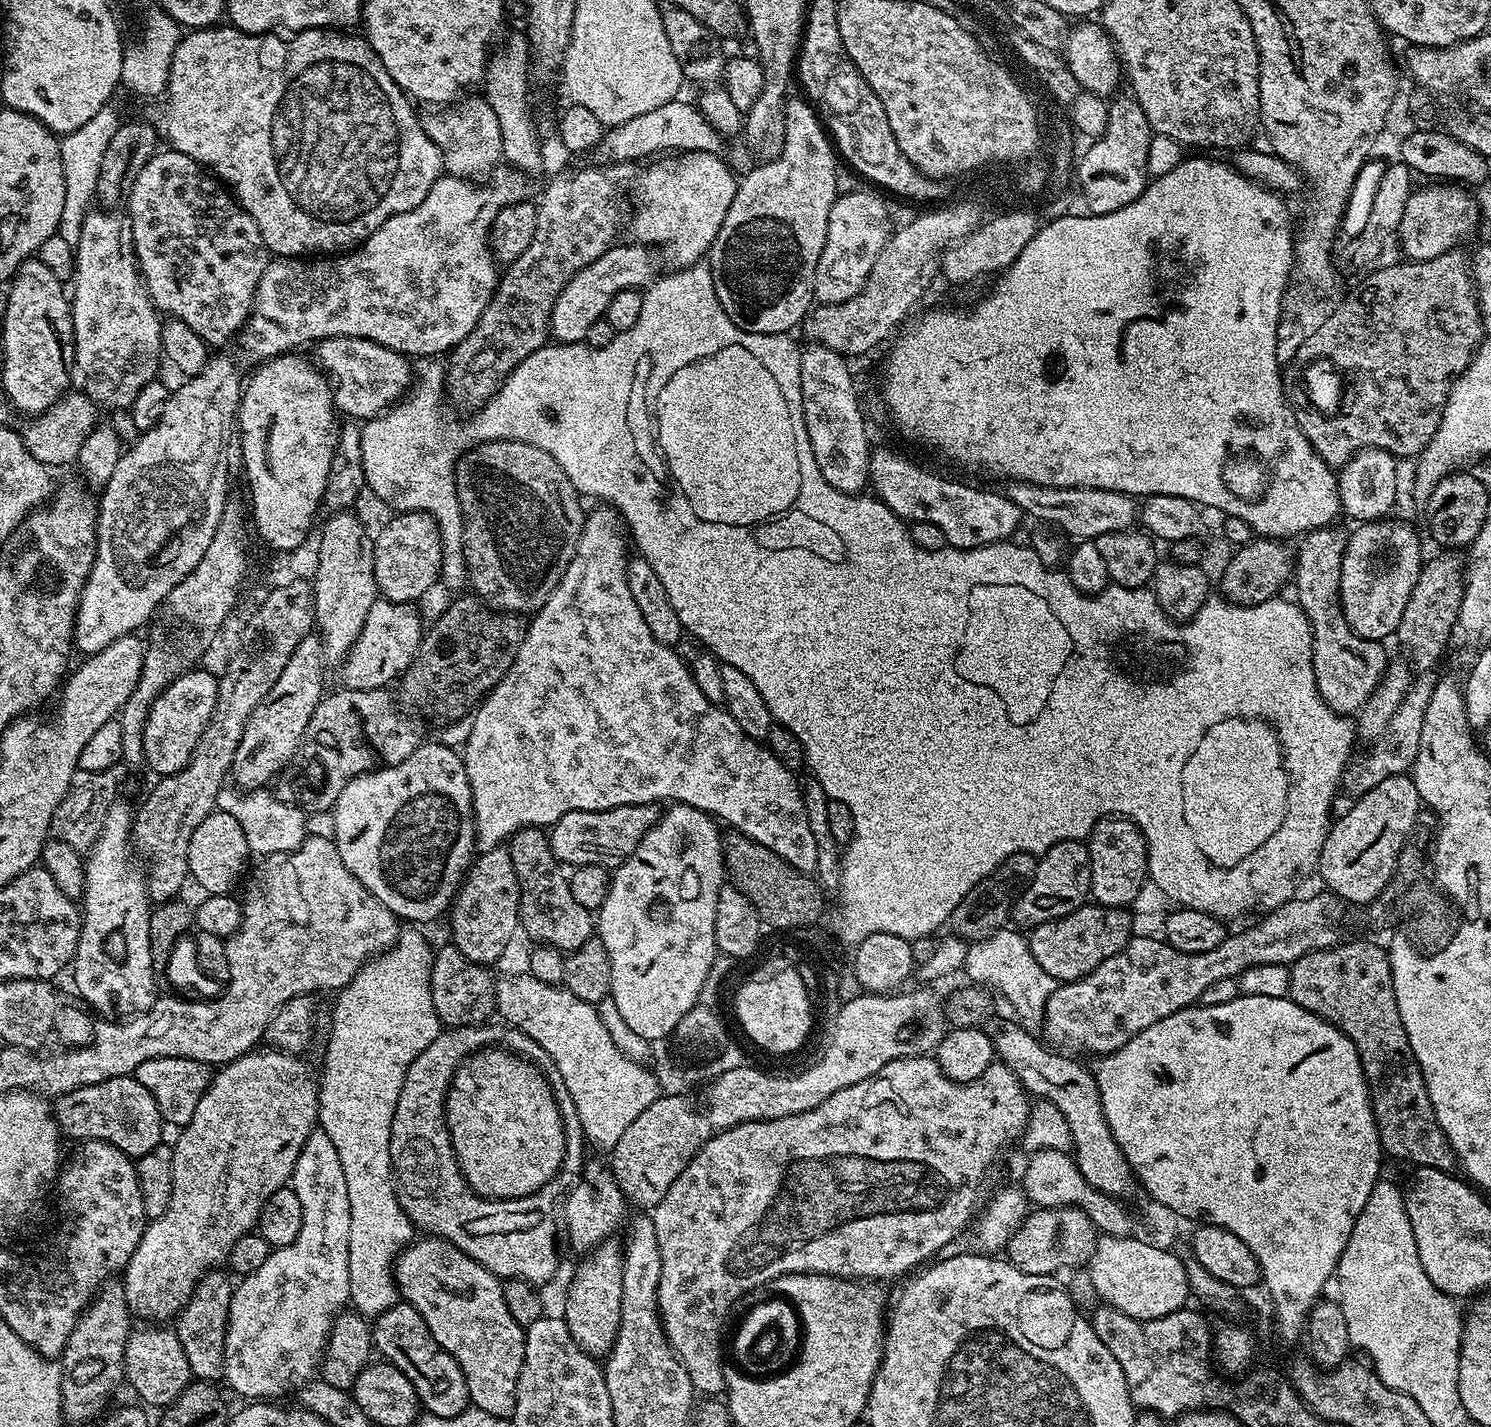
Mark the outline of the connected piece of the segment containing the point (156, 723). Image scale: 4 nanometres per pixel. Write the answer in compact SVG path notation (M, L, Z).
M193 670L179 676L160 693L144 723L144 764L156 771L157 777L169 776L188 765L196 744L208 728L208 720L216 705L218 680L208 672Z

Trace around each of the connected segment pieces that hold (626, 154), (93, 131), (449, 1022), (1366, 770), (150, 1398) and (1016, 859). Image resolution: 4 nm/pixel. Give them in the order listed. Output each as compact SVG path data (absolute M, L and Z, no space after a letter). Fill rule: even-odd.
M677 98L658 106L658 110L650 110L647 114L638 114L638 118L630 118L630 122L622 122L617 128L608 128L605 131L602 141L603 151L608 151L608 156L612 160L636 160L642 156L650 156L654 152L662 152L667 149L667 153L686 152L715 152L719 153L722 135L706 120L695 103L687 104L684 98Z
M109 104L94 114L89 122L80 126L78 130L65 133L60 140L63 178L66 181L66 199L63 202L62 218L59 219L57 235L75 247L82 234L82 222L85 221L93 202L101 174L103 155L114 138L114 133L120 128L122 117L115 109L115 105Z
M444 942L440 949L436 948L431 957L430 997L434 1000L434 1009L440 1019L441 1025L457 1028L458 1026L474 1026L483 1024L489 1019L488 1015L496 1012L496 980L491 976L489 969L478 962L470 962L462 950L458 950L452 943Z
M1424 674L1413 679L1412 688L1402 698L1402 704L1390 718L1390 726L1386 726L1386 734L1371 741L1372 752L1353 755L1344 770L1343 791L1352 792L1353 797L1370 791L1378 782L1386 782L1386 778L1405 775L1418 758L1418 742L1422 742L1422 718L1426 718L1426 708L1431 700L1434 680L1431 675Z
M140 1327L129 1335L126 1342L124 1379L127 1387L132 1387L145 1400L143 1401L145 1405L153 1404L157 1410L163 1410L175 1404L182 1390L186 1390L186 1386L193 1383L190 1362L186 1362L186 1350L182 1350L182 1342L178 1342L175 1331L171 1327Z
M1016 852L1003 860L990 875L982 878L982 882L978 882L969 890L962 902L958 902L958 906L952 912L950 928L953 928L964 942L986 939L987 936L1003 929L1013 915L1013 908L1019 896L1027 890L1034 878L1037 861L1037 857L1028 852Z

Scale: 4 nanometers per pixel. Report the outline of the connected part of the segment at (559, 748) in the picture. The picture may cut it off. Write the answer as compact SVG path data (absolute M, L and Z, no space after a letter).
M600 506L587 513L584 529L578 542L578 550L566 566L566 574L560 576L560 581L554 586L550 598L531 617L527 625L524 639L520 642L520 649L506 674L496 683L495 688L484 697L482 703L475 709L471 717L472 729L468 732L468 741L462 747L466 778L470 782L472 795L472 821L476 827L476 839L480 852L488 852L501 842L507 841L513 832L521 828L533 826L551 826L562 818L562 814L570 814L574 810L583 812L597 812L610 810L618 806L631 804L656 804L660 800L688 804L703 812L711 814L717 821L728 823L729 829L748 836L754 842L766 846L766 850L774 850L790 866L799 872L815 873L818 866L818 846L814 842L814 834L810 831L810 822L806 818L806 806L801 781L796 781L793 769L782 766L778 758L766 746L761 746L752 740L730 718L730 714L719 704L712 704L706 695L695 684L692 671L687 663L680 661L679 651L668 648L654 634L650 634L650 626L642 619L638 605L634 603L634 594L630 594L628 581L628 561L630 551L620 537L619 528L622 520L617 509L611 506Z

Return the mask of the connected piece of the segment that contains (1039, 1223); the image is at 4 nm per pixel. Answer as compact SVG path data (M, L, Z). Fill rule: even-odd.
M1039 1208L1029 1211L1027 1218L1018 1226L1018 1230L1008 1240L1006 1259L1018 1271L1027 1276L1055 1277L1055 1272L1063 1268L1076 1268L1087 1265L1092 1257L1092 1251L1098 1239L1098 1229L1092 1225L1092 1220L1081 1208Z

